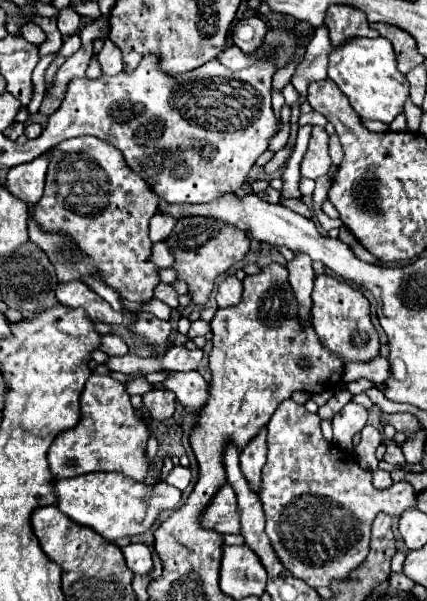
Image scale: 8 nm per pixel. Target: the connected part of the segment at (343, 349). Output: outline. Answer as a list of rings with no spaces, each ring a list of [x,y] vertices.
[[[320,275],[314,281],[312,301],[314,301],[312,327],[314,327],[320,343],[328,351],[336,353],[344,363],[350,363],[350,361],[366,363],[366,361],[372,361],[374,357],[378,357],[380,339],[372,325],[372,319],[370,319],[370,303],[358,289],[354,289],[352,285],[342,283],[334,277]]]

